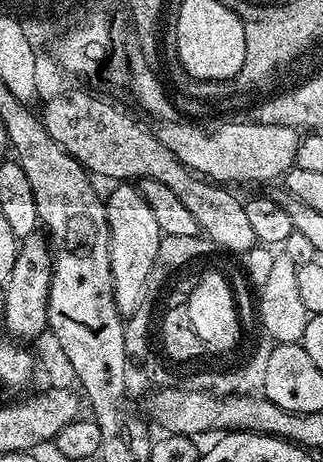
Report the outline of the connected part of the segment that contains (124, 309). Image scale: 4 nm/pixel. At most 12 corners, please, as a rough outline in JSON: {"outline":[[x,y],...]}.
{"outline":[[141,189],[105,195],[118,312],[145,298],[163,237]]}

